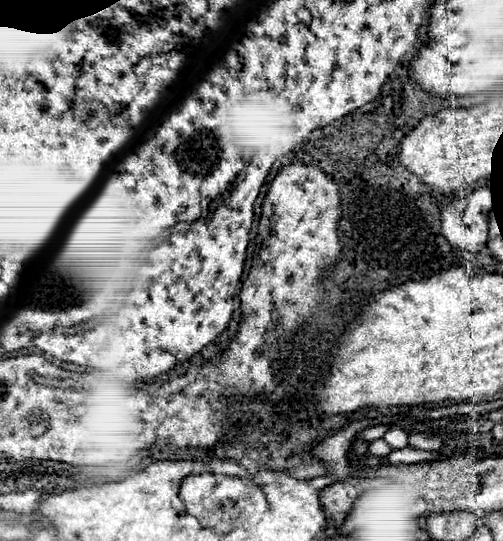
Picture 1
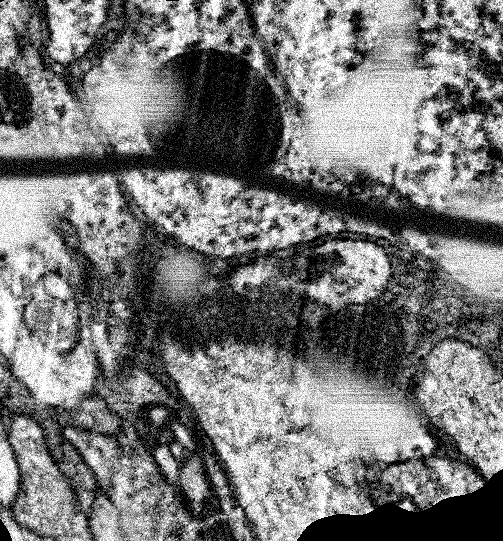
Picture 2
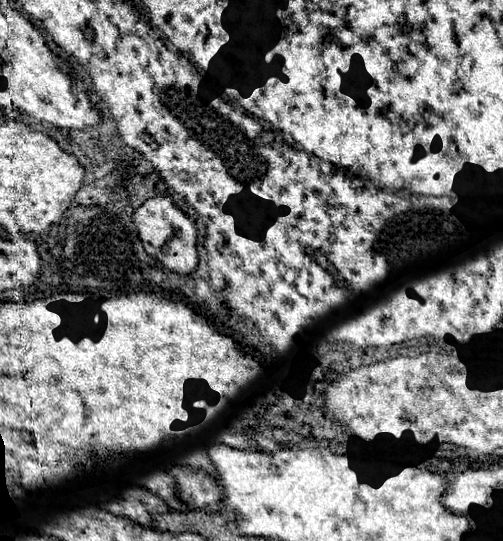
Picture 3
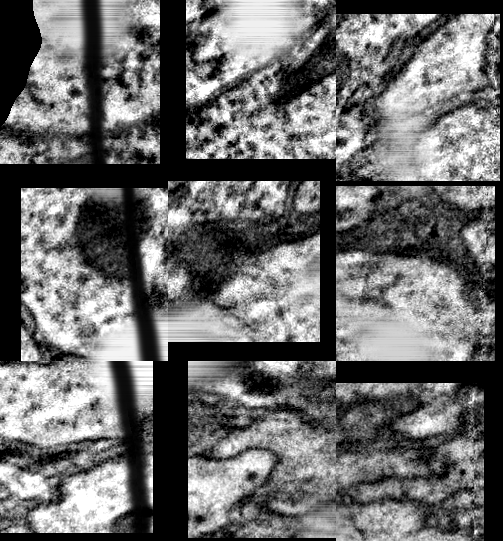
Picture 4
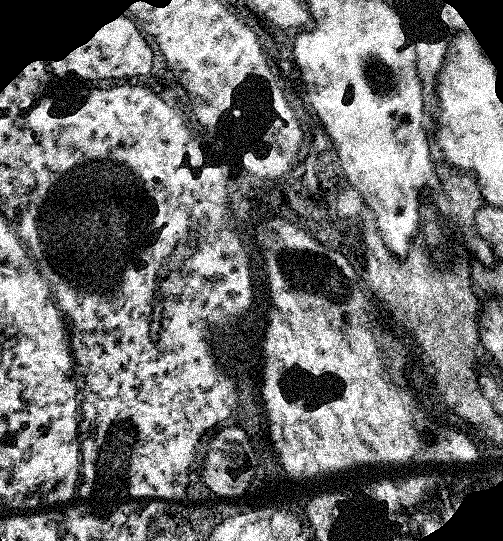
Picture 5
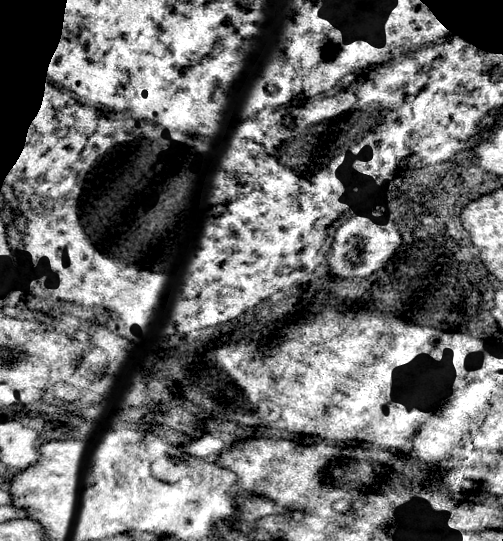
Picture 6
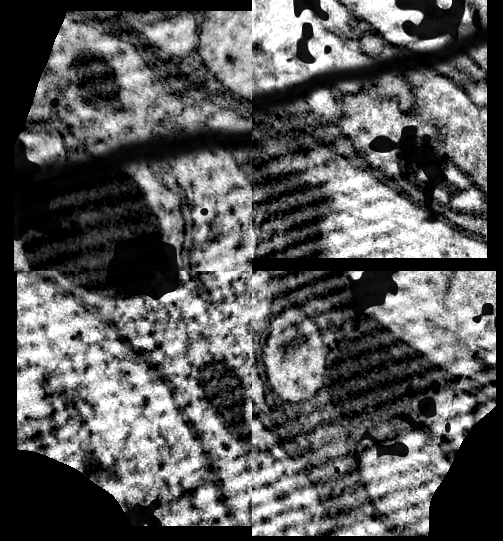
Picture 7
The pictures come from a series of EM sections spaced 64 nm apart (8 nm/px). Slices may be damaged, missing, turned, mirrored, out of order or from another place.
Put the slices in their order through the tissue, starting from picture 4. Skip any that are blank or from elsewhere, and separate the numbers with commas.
4, 5, 3, 6, 7, 2, 1

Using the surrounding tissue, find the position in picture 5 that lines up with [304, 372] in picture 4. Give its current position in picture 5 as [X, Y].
[343, 319]

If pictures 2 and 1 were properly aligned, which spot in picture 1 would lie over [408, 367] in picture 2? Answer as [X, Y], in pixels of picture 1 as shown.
[409, 195]

